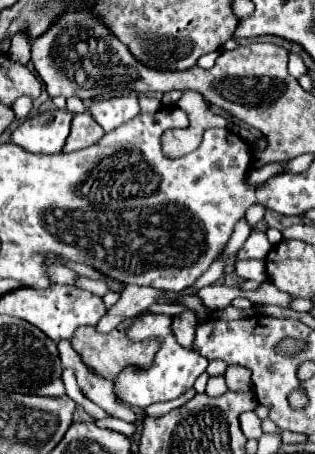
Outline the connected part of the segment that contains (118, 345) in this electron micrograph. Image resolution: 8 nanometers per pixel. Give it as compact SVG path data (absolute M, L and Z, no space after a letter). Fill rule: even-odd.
M136 317L132 319L124 319L118 327L114 327L110 333L98 333L96 325L84 325L78 327L72 335L72 347L80 353L82 361L86 367L90 367L96 375L108 379L108 381L116 381L116 377L122 373L122 369L126 367L138 367L138 369L148 369L154 361L156 351L160 349L160 341L158 339L146 339L140 343L134 343L128 339L126 331L128 327L134 323ZM132 361L142 361L142 363L132 363Z

